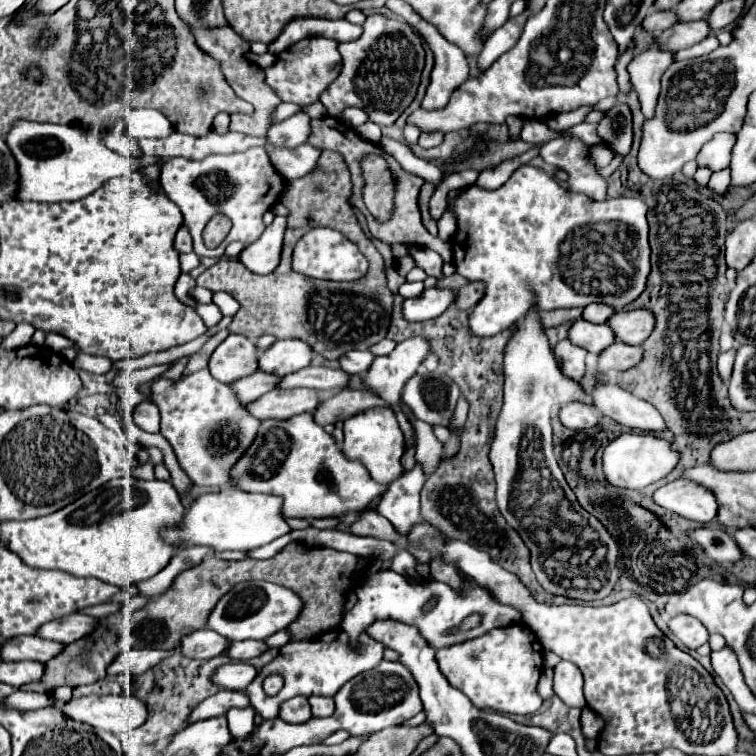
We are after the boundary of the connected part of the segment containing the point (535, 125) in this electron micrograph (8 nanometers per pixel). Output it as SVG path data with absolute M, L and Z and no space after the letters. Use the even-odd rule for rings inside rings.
M527 118L523 120L523 128L521 128L521 138L525 142L531 142L531 144L541 144L541 142L547 142L555 136L561 136L561 134L555 134L547 128L547 124L543 120L537 120L537 118Z

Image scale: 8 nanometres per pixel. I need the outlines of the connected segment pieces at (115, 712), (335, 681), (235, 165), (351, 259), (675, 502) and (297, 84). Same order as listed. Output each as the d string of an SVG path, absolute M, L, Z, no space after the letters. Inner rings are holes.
M133 694L71 698L59 710L65 718L113 734L139 728L149 714L145 704L141 704L141 700L137 700Z
M335 628L335 630L329 630L321 636L315 636L311 640L303 640L303 642L289 642L281 648L279 656L269 662L257 676L255 680L247 686L247 694L249 694L249 700L253 704L253 708L261 714L263 720L271 720L277 716L277 710L279 710L279 704L293 698L293 696L313 696L313 694L321 694L321 696L335 696L337 690L349 682L353 676L365 672L365 670L371 670L375 668L381 658L383 658L383 644L377 644L371 636L367 636L365 632L359 634L357 638L359 646L351 646L349 642L349 636L345 630L341 628ZM269 674L281 674L283 680L285 680L285 686L281 688L279 696L275 698L269 698L265 696L263 692L263 680L265 676Z
M249 148L241 154L209 154L203 160L167 158L161 166L161 188L165 190L165 196L179 206L197 256L221 258L227 244L235 240L243 244L255 242L265 228L261 216L279 200L283 186L285 182L281 180L279 172L269 166L269 158L263 148ZM217 212L229 216L233 228L219 248L209 250L201 240L201 232L209 218Z
M315 228L307 232L295 246L293 252L293 268L311 278L325 278L325 280L359 280L367 274L369 262L359 252L359 248L349 242L347 238L335 238L335 230L331 228Z
M673 480L661 486L653 494L653 500L661 508L701 524L707 524L717 516L717 500L713 492L697 488L697 484L689 484L687 480Z
M309 38L287 48L277 56L275 64L265 70L265 84L283 100L297 104L313 104L319 94L339 76L341 54L337 52L337 42L327 38Z

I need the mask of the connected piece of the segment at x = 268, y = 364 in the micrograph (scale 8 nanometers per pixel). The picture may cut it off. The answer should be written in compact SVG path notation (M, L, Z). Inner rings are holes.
M277 340L269 350L265 350L257 364L261 372L285 376L305 368L311 362L311 348L301 340Z

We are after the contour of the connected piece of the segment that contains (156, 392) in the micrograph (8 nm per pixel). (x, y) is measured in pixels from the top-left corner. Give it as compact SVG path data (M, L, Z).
M199 370L177 382L157 380L151 386L151 402L161 412L161 434L169 440L183 472L197 486L227 486L229 464L249 448L261 424L245 412L245 406L237 402L227 384L215 380L209 370Z

